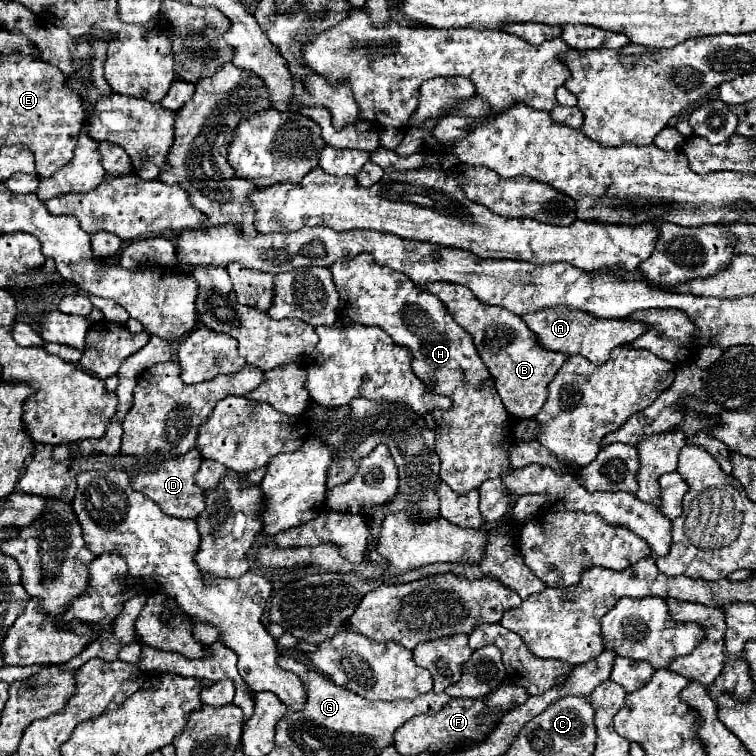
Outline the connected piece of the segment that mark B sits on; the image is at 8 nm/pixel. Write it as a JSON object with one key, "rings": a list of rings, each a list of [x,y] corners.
{"rings":[[[435,282],[435,284],[423,284],[419,288],[435,294],[445,304],[453,320],[473,336],[475,348],[483,358],[483,362],[487,364],[491,376],[495,378],[495,388],[507,412],[517,418],[535,416],[547,398],[547,384],[551,382],[551,378],[557,374],[557,370],[565,364],[569,356],[543,350],[535,342],[535,336],[531,336],[531,330],[527,328],[527,324],[523,324],[523,320],[517,314],[501,306],[489,306],[479,302],[467,286]]]}

